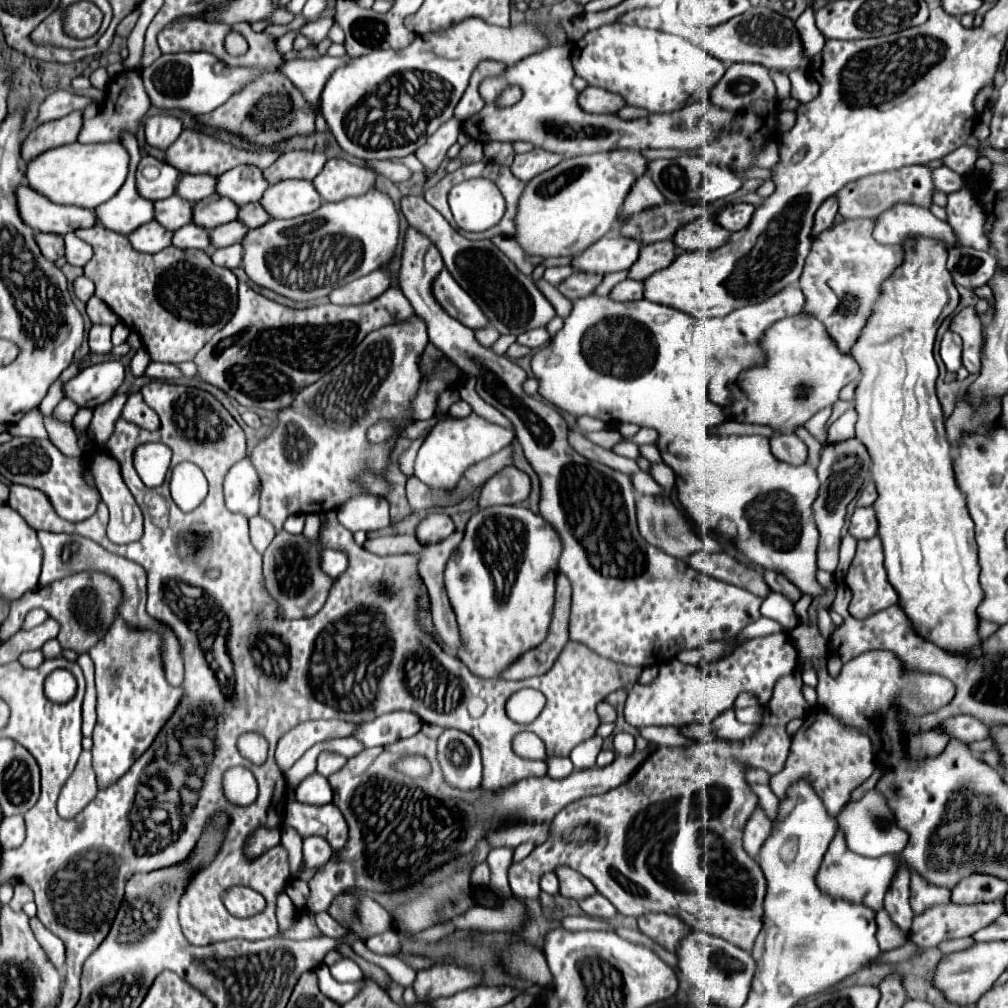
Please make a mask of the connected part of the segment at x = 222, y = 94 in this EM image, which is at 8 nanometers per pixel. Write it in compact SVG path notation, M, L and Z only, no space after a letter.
M175 53L161 55L153 65L141 69L149 99L159 109L181 109L193 115L205 115L223 105L233 93L261 77L263 71L253 67L231 67L211 53Z

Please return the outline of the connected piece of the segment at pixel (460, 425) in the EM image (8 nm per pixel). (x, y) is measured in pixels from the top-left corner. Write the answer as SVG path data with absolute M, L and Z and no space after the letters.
M471 413L465 419L439 419L437 425L431 429L429 437L421 445L417 459L415 459L415 477L429 485L431 489L455 489L457 481L463 477L465 469L471 465L491 457L493 453L501 451L513 441L513 429L501 427L497 423L491 423L477 413Z

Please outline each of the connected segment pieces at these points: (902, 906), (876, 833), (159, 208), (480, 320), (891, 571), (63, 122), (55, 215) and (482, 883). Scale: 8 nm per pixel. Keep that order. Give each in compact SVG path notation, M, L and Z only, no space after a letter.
M901 869L885 895L885 911L901 933L909 933L913 911L909 907L909 871Z
M875 789L867 791L861 801L847 803L843 811L839 813L837 821L839 821L839 827L845 831L847 847L853 853L859 853L865 857L881 857L887 853L899 853L907 843L907 833L895 825L893 813L887 807L885 797L881 797L881 793L877 793Z
M177 195L155 203L155 221L159 221L165 229L177 231L183 225L193 223L193 203L185 201Z
M447 269L437 275L433 283L433 295L451 317L471 327L473 331L485 329L489 325L489 319L485 317L485 313L481 313L481 307L457 285Z
M927 237L909 239L905 241L903 265L897 267L883 283L873 315L851 349L851 355L861 367L861 379L855 389L855 411L859 415L855 435L863 441L873 459L871 475L879 491L873 507L879 519L887 577L899 593L899 605L909 615L917 633L953 653L969 653L969 649L981 641L975 631L979 619L975 609L983 599L983 591L979 587L977 543L973 535L973 521L965 507L965 495L953 477L953 451L949 455L949 443L943 431L945 417L935 393L939 369L933 347L937 329L941 319L951 315L959 305L959 293L945 261L945 243Z
M81 111L69 113L67 117L61 117L61 119L55 119L55 121L47 121L45 125L41 123L37 129L33 129L27 135L27 139L21 147L23 161L25 163L33 161L35 157L39 157L41 153L45 153L49 149L75 143L81 125L83 125Z
M29 185L17 187L17 203L21 209L21 219L35 231L65 235L75 229L95 227L99 221L95 211L75 207L75 205L59 205L49 201L45 195L37 193Z
M481 863L475 867L475 871L471 873L471 885L473 887L487 887L491 879L491 869L487 863Z

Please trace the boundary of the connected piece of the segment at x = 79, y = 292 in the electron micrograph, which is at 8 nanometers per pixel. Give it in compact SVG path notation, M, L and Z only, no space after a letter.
M81 275L81 277L75 279L75 295L77 295L83 303L87 303L87 301L91 299L93 291L95 291L95 285L93 285L93 281L89 281L89 277Z

